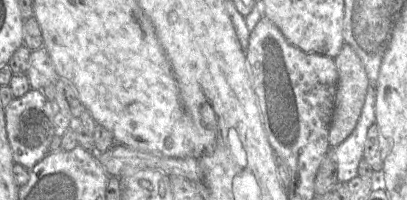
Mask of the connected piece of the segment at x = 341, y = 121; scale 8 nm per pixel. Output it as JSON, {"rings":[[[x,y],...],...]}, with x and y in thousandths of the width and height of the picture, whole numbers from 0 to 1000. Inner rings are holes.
{"rings":[[[845,215],[821,310],[830,415],[808,660],[811,740],[838,720],[875,635],[909,425],[892,315],[860,225]]]}

